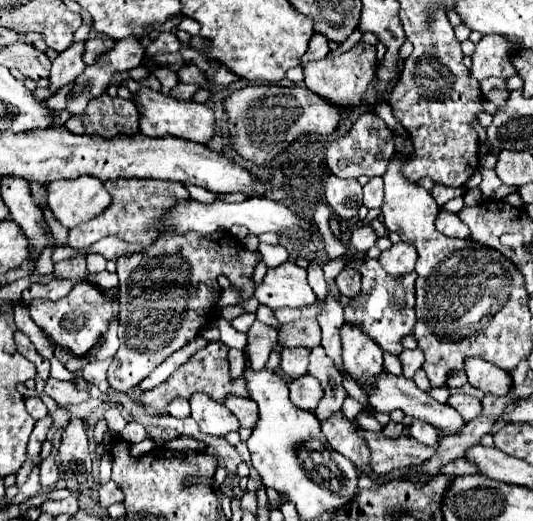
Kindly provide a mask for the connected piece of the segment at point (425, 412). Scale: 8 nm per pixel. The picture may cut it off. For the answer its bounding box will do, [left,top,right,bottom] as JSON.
[366,373,466,435]

